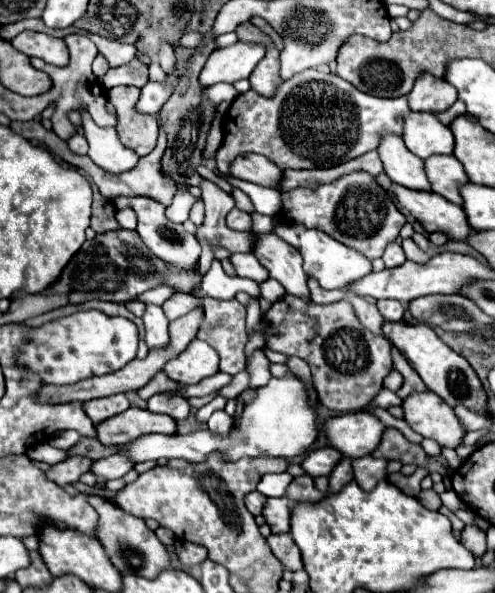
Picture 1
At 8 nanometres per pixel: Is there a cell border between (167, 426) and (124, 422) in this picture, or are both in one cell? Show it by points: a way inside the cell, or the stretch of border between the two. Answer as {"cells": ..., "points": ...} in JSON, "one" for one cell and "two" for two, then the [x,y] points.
{"cells":"one","points":[[145,420]]}

